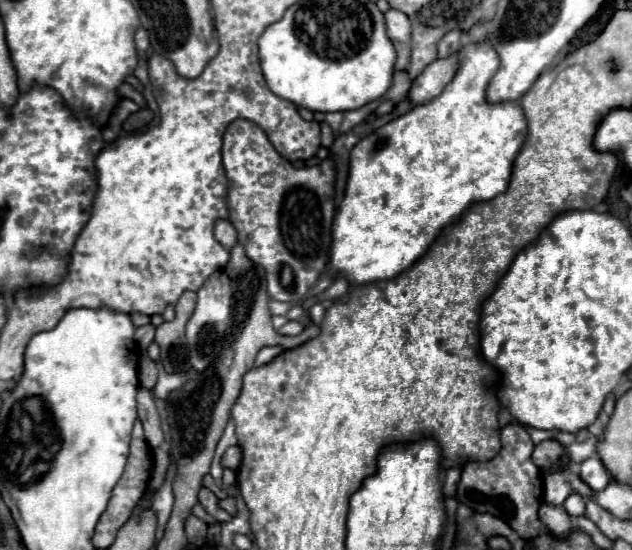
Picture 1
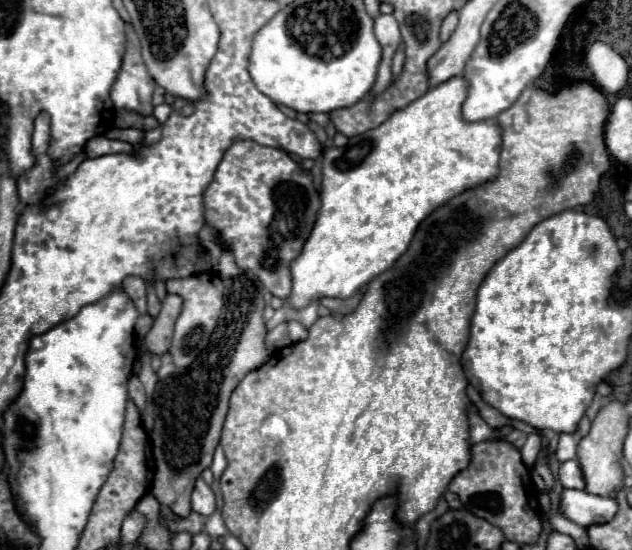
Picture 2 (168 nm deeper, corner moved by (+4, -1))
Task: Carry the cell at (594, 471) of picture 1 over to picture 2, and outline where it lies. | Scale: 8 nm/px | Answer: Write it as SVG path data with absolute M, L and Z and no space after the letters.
M568 460L568 462L560 464L558 482L564 488L576 488L576 490L584 490L586 488L586 482L584 482L584 476L582 476L582 468L580 468L578 460Z

